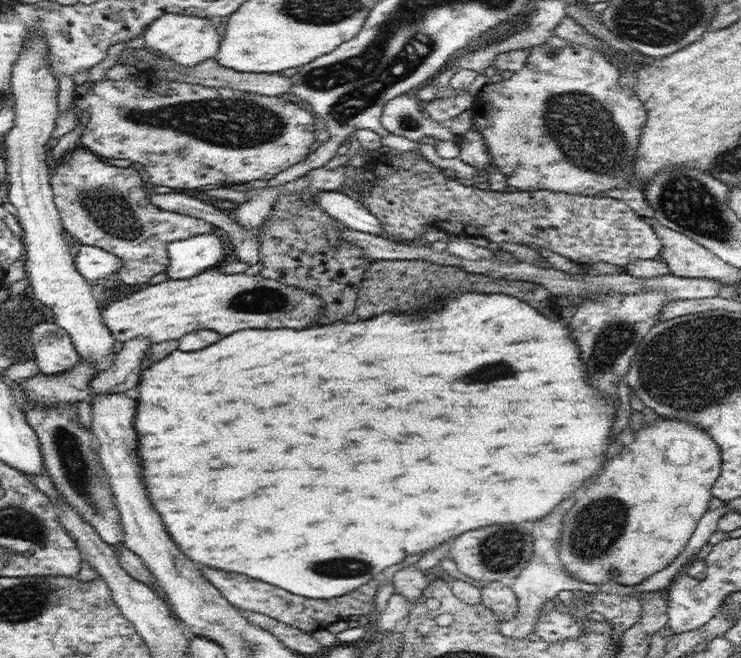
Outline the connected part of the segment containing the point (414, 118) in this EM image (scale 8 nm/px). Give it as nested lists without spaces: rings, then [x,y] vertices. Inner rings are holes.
[[[417,92],[401,94],[384,104],[381,123],[391,134],[405,136],[414,141],[424,136],[458,141],[472,125],[473,110],[471,108],[445,122],[430,118],[423,112]]]

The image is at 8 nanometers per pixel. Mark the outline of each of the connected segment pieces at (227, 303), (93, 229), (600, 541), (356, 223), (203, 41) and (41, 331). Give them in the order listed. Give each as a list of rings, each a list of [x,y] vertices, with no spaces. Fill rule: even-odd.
[[[214,266],[189,279],[166,279],[166,281],[163,281],[162,283],[149,285],[137,293],[132,293],[128,297],[123,296],[106,301],[102,305],[101,315],[104,324],[110,329],[110,332],[115,340],[118,340],[124,344],[127,340],[136,337],[146,337],[149,338],[154,344],[164,341],[178,341],[179,338],[182,338],[182,336],[185,334],[200,329],[210,329],[214,330],[214,332],[218,332],[218,334],[221,334],[222,336],[228,336],[229,334],[232,334],[232,332],[236,332],[236,330],[242,330],[242,328],[308,328],[308,326],[314,326],[314,324],[316,324],[315,320],[319,320],[319,316],[325,312],[323,306],[325,306],[325,304],[318,295],[304,290],[303,288],[281,283],[271,278],[264,278],[262,275],[248,275],[239,271],[234,271],[233,274],[227,274],[220,271],[220,266]]]
[[[78,145],[62,156],[57,167],[54,167],[54,175],[51,175],[49,180],[54,194],[53,201],[57,206],[65,232],[71,234],[81,245],[97,246],[119,256],[124,266],[116,274],[124,284],[130,286],[146,284],[156,274],[167,270],[171,261],[167,251],[169,242],[192,238],[199,234],[218,232],[217,227],[202,219],[157,207],[149,197],[151,191],[144,186],[144,179],[138,167],[114,166],[95,152]]]
[[[664,418],[656,420],[652,426],[645,425],[640,432],[636,432],[634,442],[620,450],[620,456],[616,454],[604,464],[604,470],[598,474],[594,484],[590,484],[586,494],[576,500],[572,510],[566,512],[558,558],[572,576],[585,583],[615,581],[624,586],[640,584],[681,556],[698,521],[708,510],[708,502],[713,497],[712,488],[720,474],[720,448],[702,428],[690,422]]]
[[[317,191],[313,198],[326,215],[345,224],[347,228],[387,238],[378,217],[370,213],[369,208],[361,201],[354,200],[339,191]]]
[[[166,14],[151,22],[143,37],[148,48],[159,50],[162,56],[171,58],[182,66],[196,66],[208,59],[214,59],[220,48],[221,36],[209,18]]]
[[[45,321],[34,326],[28,335],[32,358],[44,375],[64,372],[80,361],[71,336],[54,321]]]

